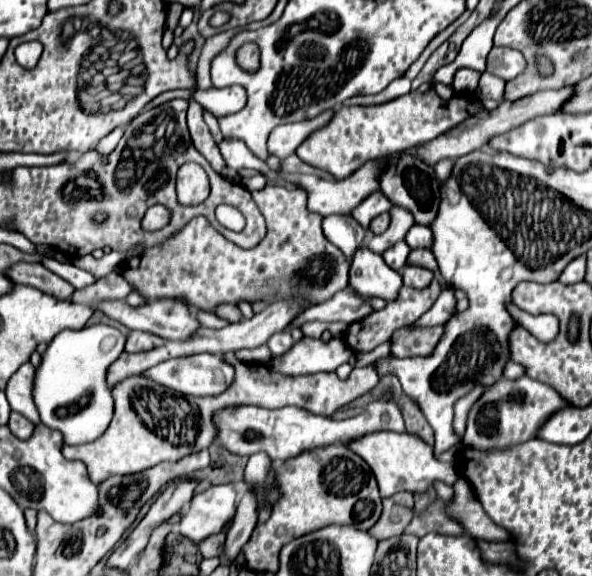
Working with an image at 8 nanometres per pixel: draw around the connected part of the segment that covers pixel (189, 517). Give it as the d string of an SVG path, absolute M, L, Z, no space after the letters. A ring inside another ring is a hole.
M232 484L212 486L202 494L194 494L190 510L178 522L182 536L200 544L212 534L220 534L232 522L238 508L238 496Z

